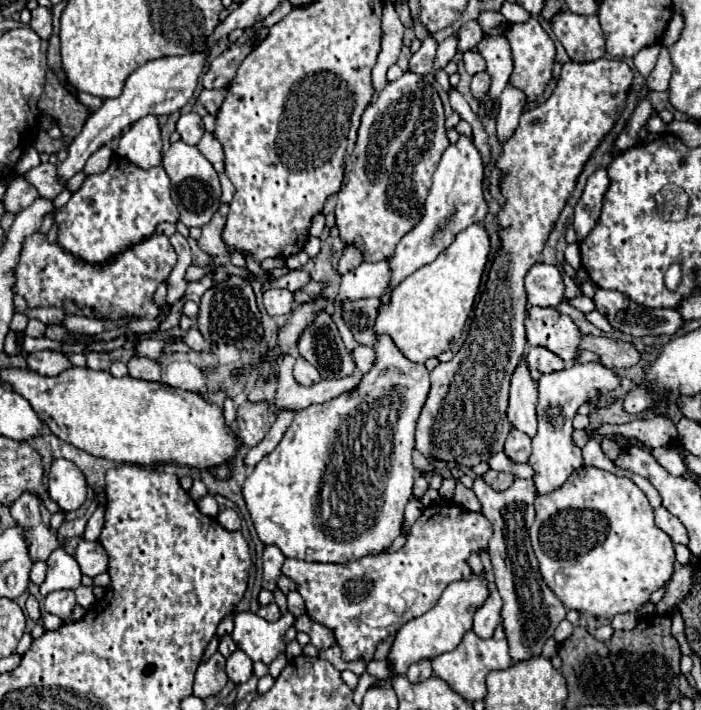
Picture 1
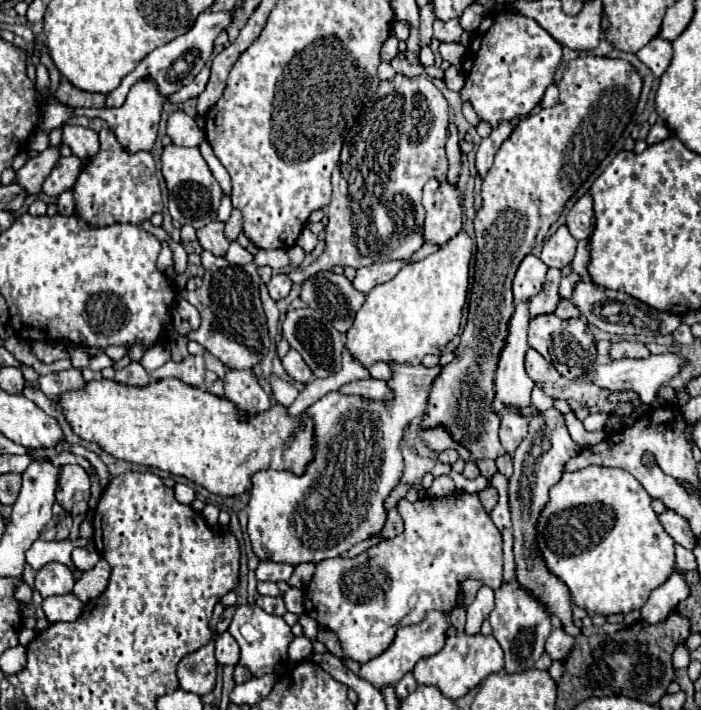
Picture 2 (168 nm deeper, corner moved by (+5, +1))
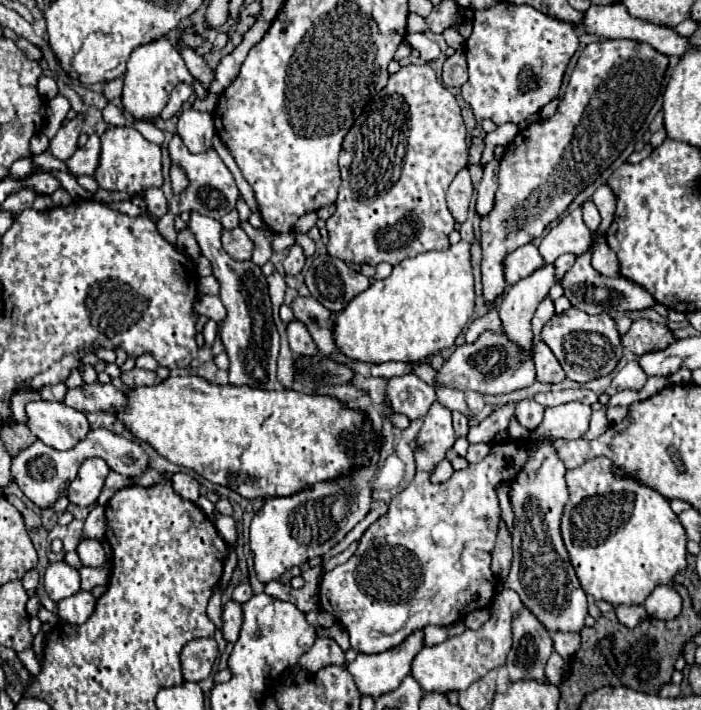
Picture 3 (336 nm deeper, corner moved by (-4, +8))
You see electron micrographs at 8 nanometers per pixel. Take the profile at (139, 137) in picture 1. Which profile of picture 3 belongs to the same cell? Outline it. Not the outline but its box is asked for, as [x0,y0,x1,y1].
[121,38,207,120]

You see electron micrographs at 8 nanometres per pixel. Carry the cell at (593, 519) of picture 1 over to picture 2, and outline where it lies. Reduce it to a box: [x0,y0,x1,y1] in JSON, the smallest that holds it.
[538,467,674,615]

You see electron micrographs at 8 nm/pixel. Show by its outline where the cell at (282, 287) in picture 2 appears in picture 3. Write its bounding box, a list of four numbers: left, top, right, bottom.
[283,246,305,276]

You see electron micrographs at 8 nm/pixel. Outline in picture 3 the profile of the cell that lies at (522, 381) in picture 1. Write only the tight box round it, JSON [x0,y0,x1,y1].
[499,264,555,358]

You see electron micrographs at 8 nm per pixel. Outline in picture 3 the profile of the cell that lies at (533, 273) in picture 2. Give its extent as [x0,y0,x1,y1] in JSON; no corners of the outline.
[505,244,545,284]

